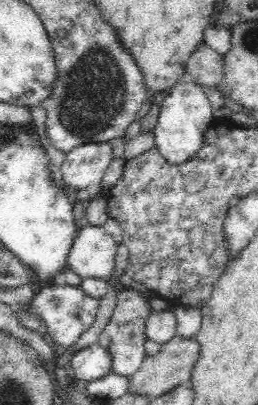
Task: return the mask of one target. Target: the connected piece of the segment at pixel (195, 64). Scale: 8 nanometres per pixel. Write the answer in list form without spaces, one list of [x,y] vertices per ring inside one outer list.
[[[199,42],[187,59],[186,72],[199,86],[218,86],[224,80],[224,55]]]

